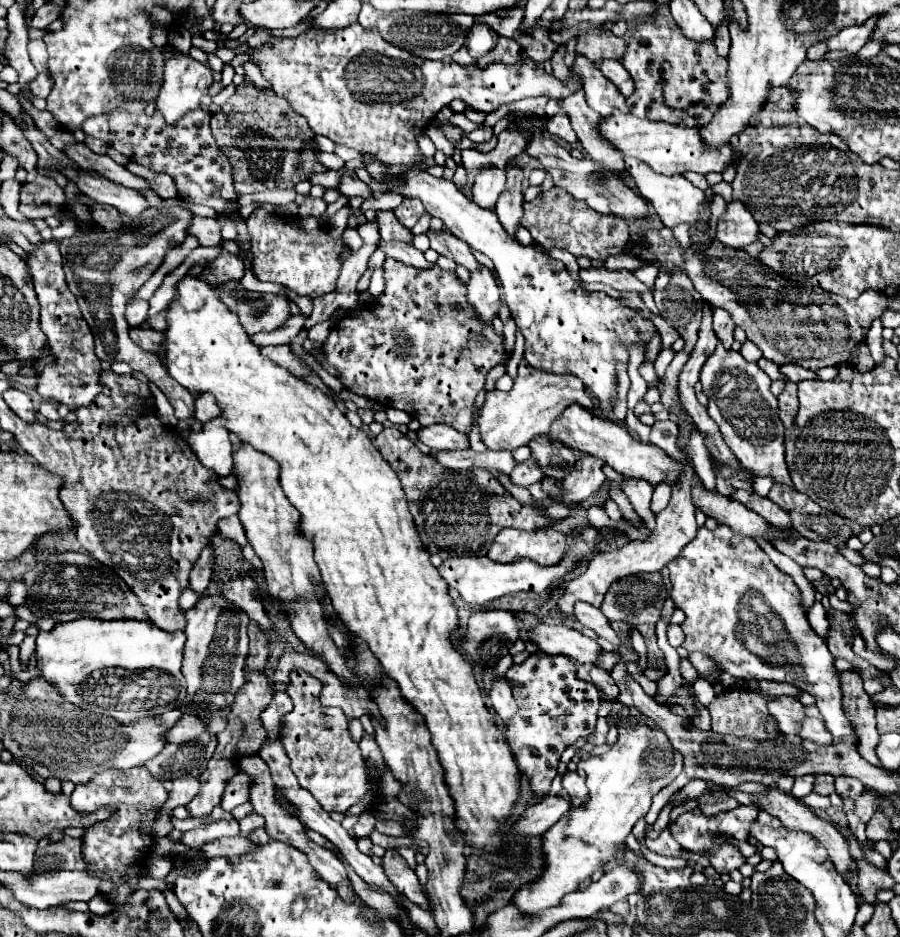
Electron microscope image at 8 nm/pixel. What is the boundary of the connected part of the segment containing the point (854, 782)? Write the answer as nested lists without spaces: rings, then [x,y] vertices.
[[[840,775],[840,777],[836,777],[836,791],[838,791],[838,795],[842,795],[842,797],[852,797],[852,799],[856,799],[856,797],[864,791],[864,785],[862,785],[858,779],[854,779],[854,777],[844,777],[844,775]]]

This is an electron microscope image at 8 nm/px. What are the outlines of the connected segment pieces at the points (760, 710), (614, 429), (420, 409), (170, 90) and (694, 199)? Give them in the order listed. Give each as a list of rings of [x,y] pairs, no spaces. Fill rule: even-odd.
[[[744,687],[726,689],[706,707],[712,717],[712,731],[720,735],[730,733],[736,737],[748,737],[752,741],[766,741],[784,735],[782,731],[776,735],[764,731],[764,719],[772,719],[768,713],[768,701],[770,697],[762,697]]]
[[[580,405],[568,407],[560,419],[556,419],[546,435],[550,441],[558,441],[566,447],[584,451],[592,457],[604,459],[614,471],[618,471],[620,475],[626,477],[634,477],[634,479],[644,479],[650,485],[660,485],[660,483],[668,483],[670,487],[674,487],[676,483],[680,483],[682,475],[684,475],[684,465],[676,459],[672,459],[664,449],[652,445],[652,443],[644,443],[636,437],[630,435],[630,431],[626,431],[624,427],[620,427],[618,423],[610,421],[610,419],[602,419],[596,417],[588,411],[584,411]]]
[[[396,259],[384,261],[386,293],[366,307],[356,317],[346,317],[330,331],[330,337],[322,345],[328,363],[340,371],[340,381],[352,393],[364,395],[378,401],[384,407],[394,407],[410,413],[422,425],[446,423],[458,431],[470,429],[474,399],[484,387],[486,373],[510,359],[504,347],[502,335],[494,327],[476,317],[474,307],[468,303],[466,285],[458,279],[454,271],[444,271],[434,265],[428,271],[404,265]],[[452,303],[464,303],[464,311],[454,311]]]
[[[176,53],[176,55],[168,55],[166,63],[164,63],[164,75],[162,75],[162,89],[160,95],[156,99],[156,109],[164,115],[166,123],[176,123],[182,115],[186,115],[188,111],[194,111],[200,107],[200,97],[208,95],[208,87],[214,83],[212,79],[212,71],[200,63],[194,61],[188,53]]]
[[[626,159],[626,171],[630,173],[630,177],[634,179],[640,195],[652,203],[654,211],[658,213],[660,221],[666,227],[674,227],[678,223],[690,223],[696,225],[696,215],[700,213],[700,207],[704,205],[704,191],[694,187],[684,175],[676,173],[676,175],[660,175],[656,171],[652,171],[646,163],[640,163],[640,159]]]

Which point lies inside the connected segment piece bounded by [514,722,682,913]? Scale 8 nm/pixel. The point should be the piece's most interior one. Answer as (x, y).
(622, 782)

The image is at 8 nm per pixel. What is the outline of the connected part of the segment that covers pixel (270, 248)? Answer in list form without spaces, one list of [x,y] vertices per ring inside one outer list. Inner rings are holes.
[[[254,209],[246,221],[252,233],[252,259],[254,273],[260,281],[280,283],[292,289],[296,295],[316,299],[336,289],[340,271],[340,253],[346,243],[332,239],[330,231],[322,227],[318,217],[296,217],[274,215],[264,209]]]

